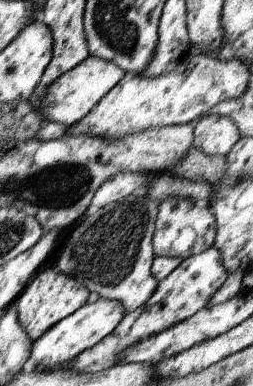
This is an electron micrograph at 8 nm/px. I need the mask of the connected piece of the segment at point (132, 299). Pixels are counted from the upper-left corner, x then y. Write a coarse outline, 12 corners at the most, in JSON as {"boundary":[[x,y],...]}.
{"boundary":[[147,193],[91,210],[53,263],[136,311],[160,205]]}

